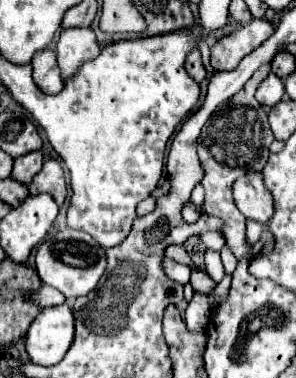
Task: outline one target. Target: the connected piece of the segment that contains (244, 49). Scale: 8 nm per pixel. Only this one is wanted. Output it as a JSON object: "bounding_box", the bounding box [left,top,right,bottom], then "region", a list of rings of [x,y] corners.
{"bounding_box":[210,19,274,71],"region":[[[252,19],[250,23],[240,27],[236,33],[216,41],[216,45],[212,47],[210,65],[214,67],[214,71],[236,69],[238,63],[256,47],[260,47],[272,33],[274,33],[274,27],[270,21]]]}

